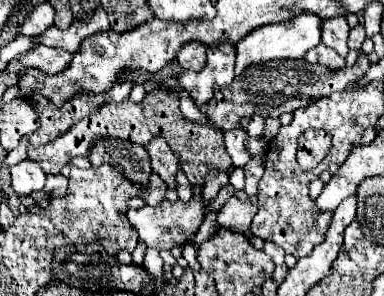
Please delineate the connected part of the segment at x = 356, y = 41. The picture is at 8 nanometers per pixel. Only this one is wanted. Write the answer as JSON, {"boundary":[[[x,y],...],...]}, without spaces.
{"boundary":[[[363,24],[353,26],[353,28],[351,28],[351,32],[349,32],[349,48],[361,50],[363,40],[365,40],[365,28],[363,28]]]}

